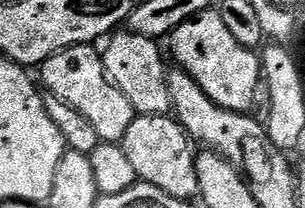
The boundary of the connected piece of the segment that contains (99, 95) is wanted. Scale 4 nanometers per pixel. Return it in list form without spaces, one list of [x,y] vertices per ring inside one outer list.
[[[95,45],[68,46],[50,56],[38,68],[38,78],[42,86],[44,81],[43,89],[47,93],[58,96],[58,100],[70,104],[70,108],[82,112],[94,124],[101,142],[123,143],[126,128],[136,119],[136,109],[108,78],[101,51]]]

